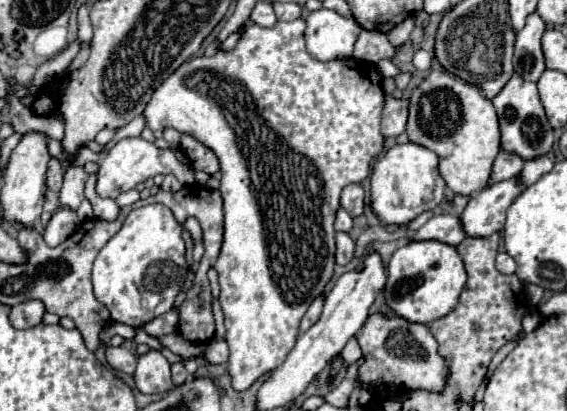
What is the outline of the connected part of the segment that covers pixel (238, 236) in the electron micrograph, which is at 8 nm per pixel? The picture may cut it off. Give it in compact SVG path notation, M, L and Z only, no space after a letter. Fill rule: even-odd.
M295 19L291 23L277 21L273 27L259 27L255 23L247 25L237 47L233 51L219 49L213 57L193 57L183 63L171 77L167 77L159 89L155 89L149 105L145 107L143 115L147 119L147 127L153 131L163 131L165 127L173 127L179 133L187 133L207 145L221 163L221 195L223 195L223 211L225 211L225 237L223 247L215 263L215 271L219 275L221 295L219 303L225 313L225 327L227 327L227 345L229 345L229 373L233 379L233 387L237 391L245 391L257 381L261 375L277 369L287 353L293 349L295 339L299 335L299 321L309 309L311 301L325 291L325 285L333 277L335 265L335 213L339 209L339 197L343 187L351 183L361 183L369 177L369 163L383 151L385 137L381 133L381 111L385 105L385 95L381 87L381 73L377 65L367 65L359 59L335 59L335 61L315 61L305 49L305 25L303 19Z

